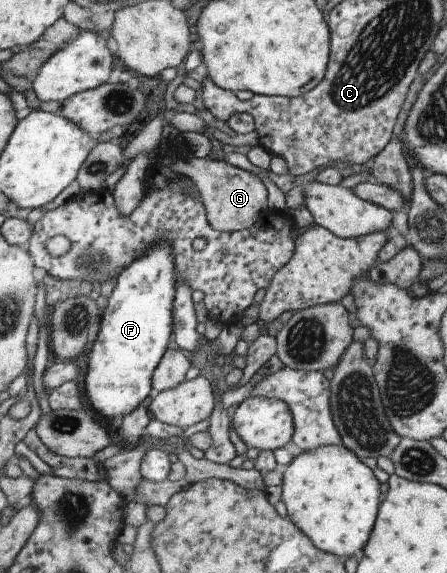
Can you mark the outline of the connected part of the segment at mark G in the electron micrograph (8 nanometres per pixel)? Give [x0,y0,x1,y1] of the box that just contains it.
[166,157,267,233]

